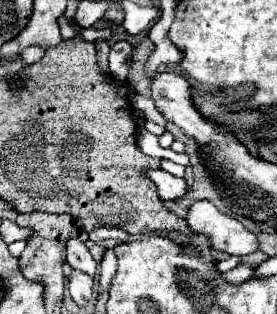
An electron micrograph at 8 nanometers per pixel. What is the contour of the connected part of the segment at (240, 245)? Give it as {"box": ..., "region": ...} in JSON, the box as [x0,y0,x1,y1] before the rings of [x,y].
{"box":[184,200,258,256],"region":[[[196,200],[188,208],[184,220],[188,228],[202,234],[214,250],[222,250],[234,256],[244,256],[258,250],[256,236],[238,220],[218,212],[216,206],[208,200]]]}

